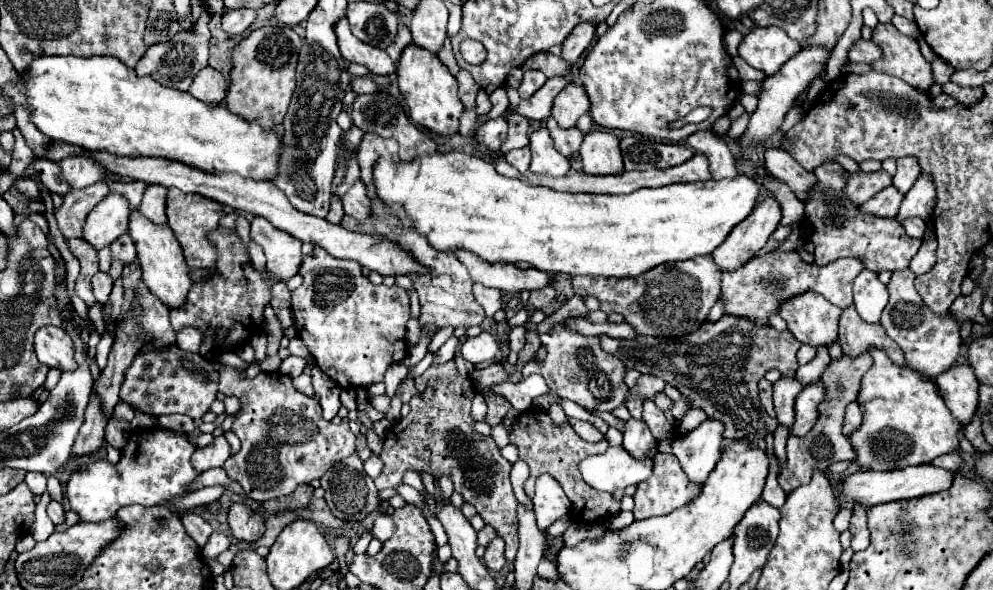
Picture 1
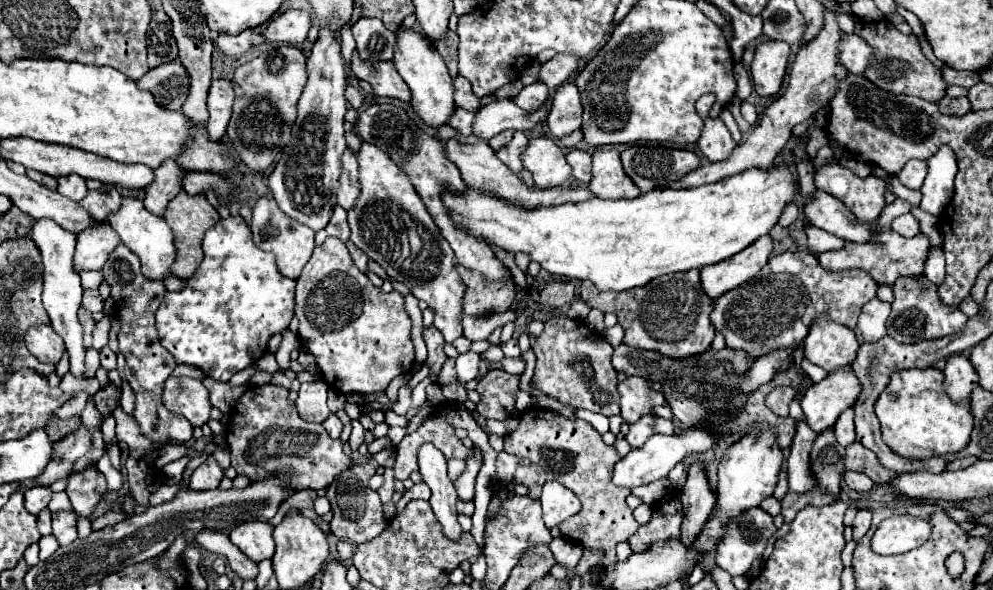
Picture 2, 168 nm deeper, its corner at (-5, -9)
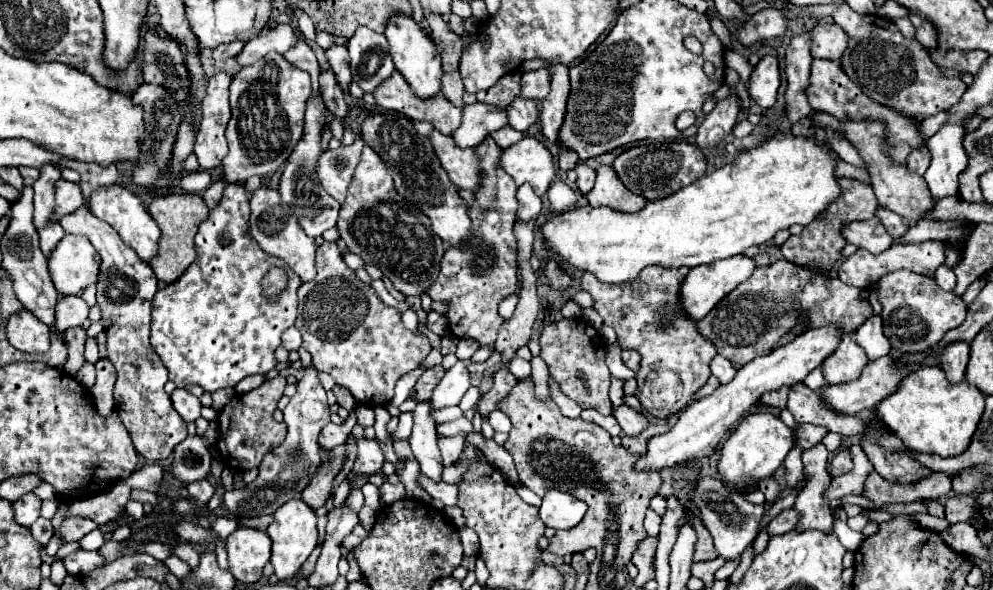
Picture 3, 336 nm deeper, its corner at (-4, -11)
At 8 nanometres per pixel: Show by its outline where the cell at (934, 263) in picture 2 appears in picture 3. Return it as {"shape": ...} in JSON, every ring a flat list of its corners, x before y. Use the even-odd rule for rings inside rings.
{"shape":[[940,266,940,270,936,270,934,280,942,290,954,290,954,286,956,286,956,276,948,266]]}

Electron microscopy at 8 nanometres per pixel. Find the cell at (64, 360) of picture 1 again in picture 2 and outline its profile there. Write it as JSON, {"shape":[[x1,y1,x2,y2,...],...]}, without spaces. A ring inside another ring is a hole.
{"shape":[[51,326,29,328,25,334,25,344,29,352,43,364,57,364,65,352,65,344]]}

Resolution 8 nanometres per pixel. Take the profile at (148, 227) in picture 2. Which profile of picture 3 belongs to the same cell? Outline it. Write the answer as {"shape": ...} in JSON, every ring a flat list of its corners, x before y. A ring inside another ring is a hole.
{"shape":[[112,184,112,186,108,186,108,188,100,186,100,188,96,188,96,190,92,192,92,196,88,198,86,206,88,206,88,210,90,210,96,218,108,222,108,224,120,234,120,238,124,240,124,244,128,244,130,248,134,248,136,254,138,254,144,262,150,262,150,258,156,256,156,252,158,252,158,238,160,238,162,232,160,232,158,224,150,218,150,214,148,214,148,210,144,208,144,204,142,204,128,188,122,188,122,186,118,186,118,184]]}

